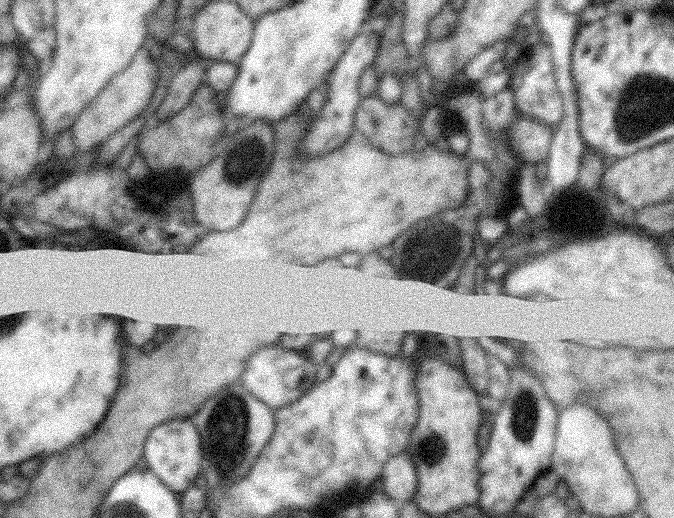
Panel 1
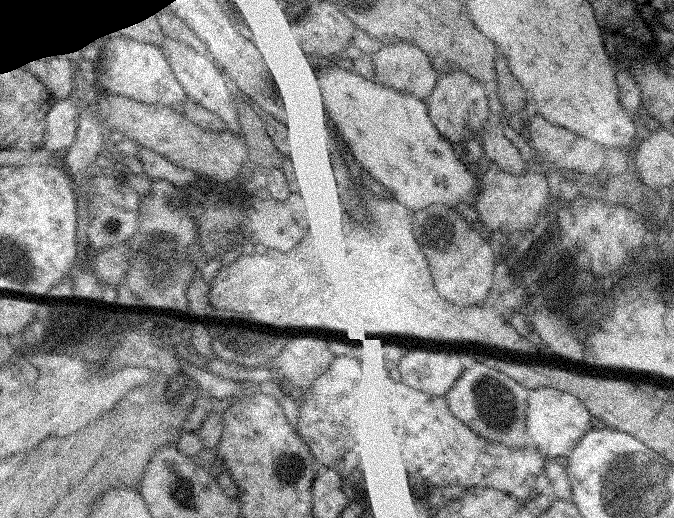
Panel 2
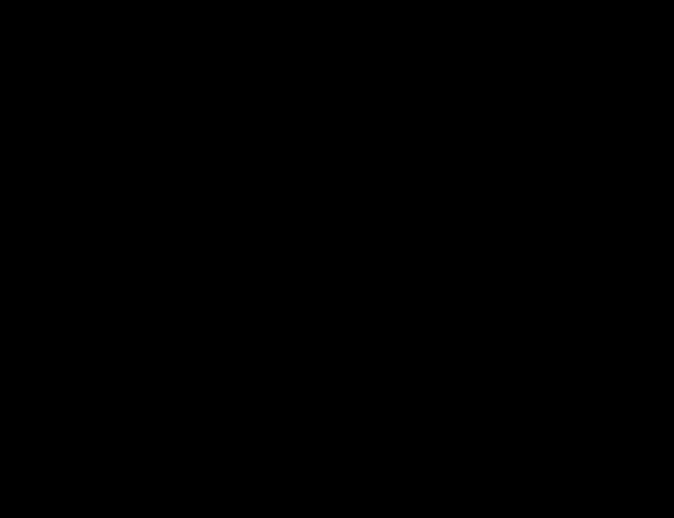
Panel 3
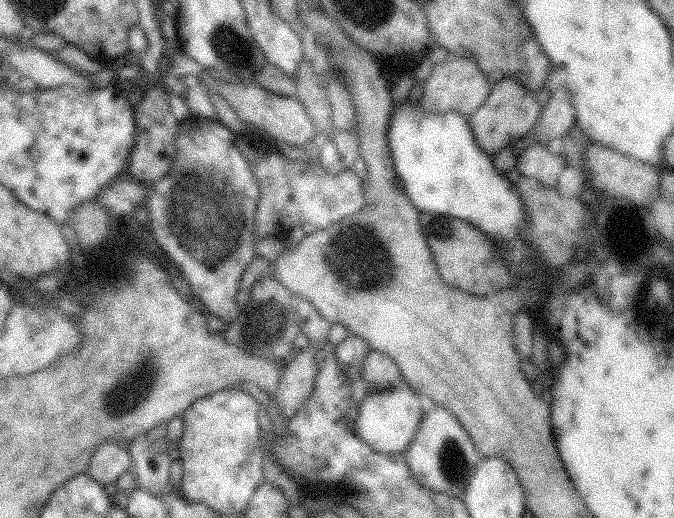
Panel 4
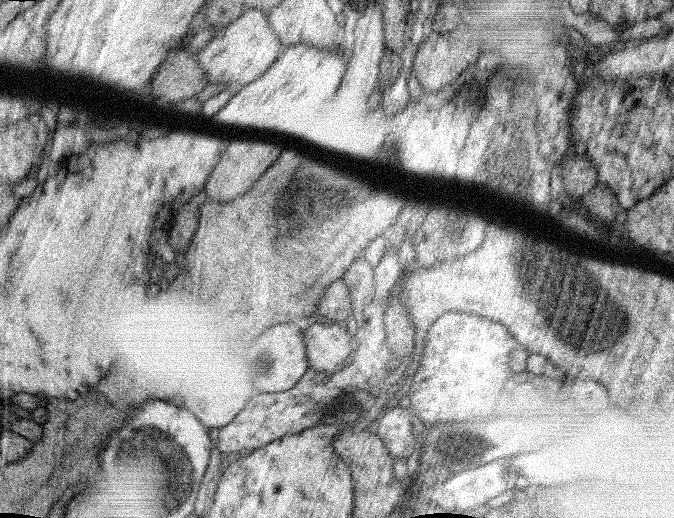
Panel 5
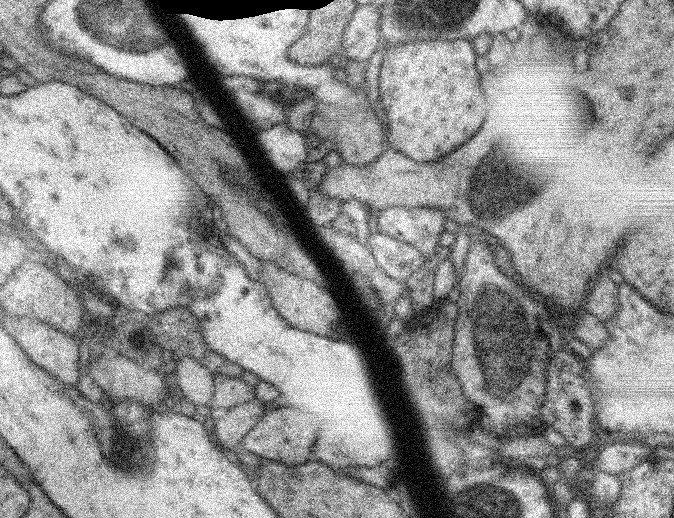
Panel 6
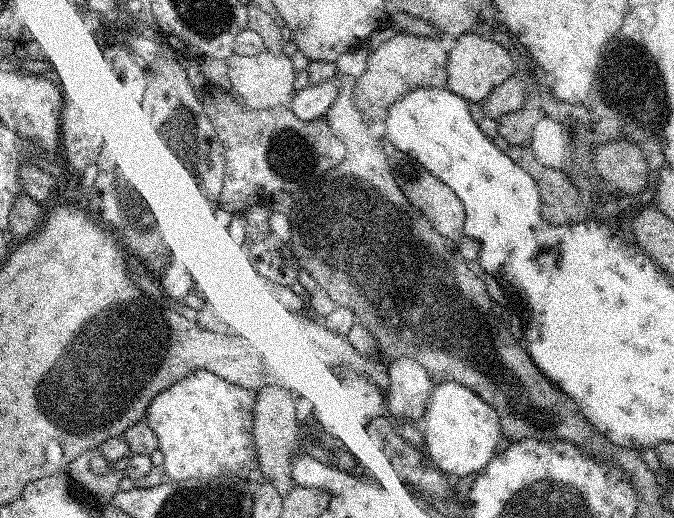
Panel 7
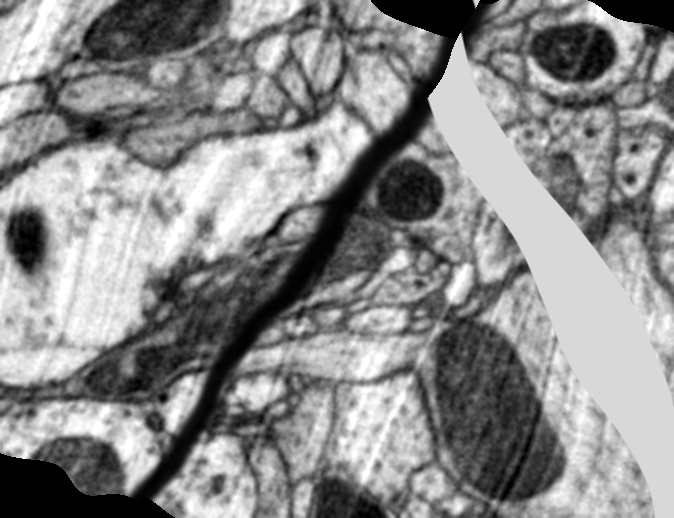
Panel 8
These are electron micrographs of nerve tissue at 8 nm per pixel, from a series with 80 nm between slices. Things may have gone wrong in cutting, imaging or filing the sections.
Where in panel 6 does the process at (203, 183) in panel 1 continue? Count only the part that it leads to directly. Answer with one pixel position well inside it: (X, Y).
(305, 306)

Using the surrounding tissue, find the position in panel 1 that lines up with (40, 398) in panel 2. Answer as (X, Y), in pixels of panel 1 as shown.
(619, 273)

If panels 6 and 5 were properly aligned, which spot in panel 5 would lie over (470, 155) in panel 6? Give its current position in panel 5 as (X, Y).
(502, 302)

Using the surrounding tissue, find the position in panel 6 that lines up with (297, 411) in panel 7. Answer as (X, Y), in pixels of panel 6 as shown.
(334, 138)

